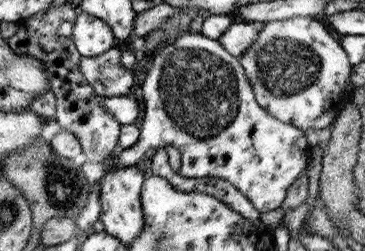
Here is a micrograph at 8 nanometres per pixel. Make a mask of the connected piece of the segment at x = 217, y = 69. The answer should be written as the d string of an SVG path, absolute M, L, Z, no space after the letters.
M189 29L178 36L173 44L155 50L153 57L153 65L143 81L142 103L145 103L145 113L139 141L133 147L115 153L114 165L110 165L108 170L135 166L149 149L173 146L180 153L182 164L179 173L183 177L224 179L243 193L260 213L282 208L289 188L307 171L311 146L304 130L275 119L256 102L242 63L225 51L218 40L192 33Z

